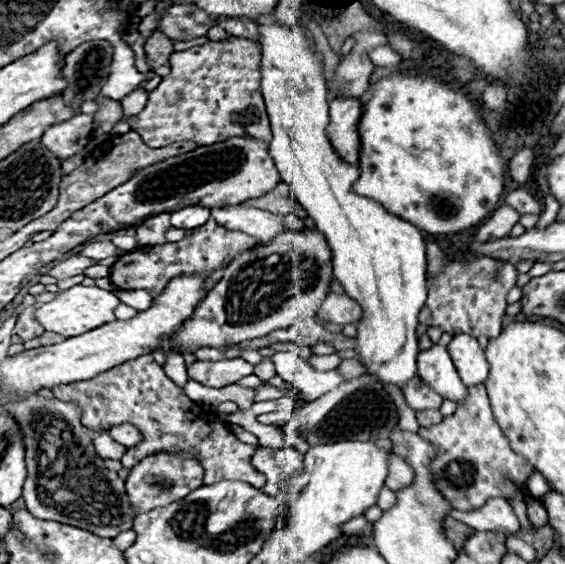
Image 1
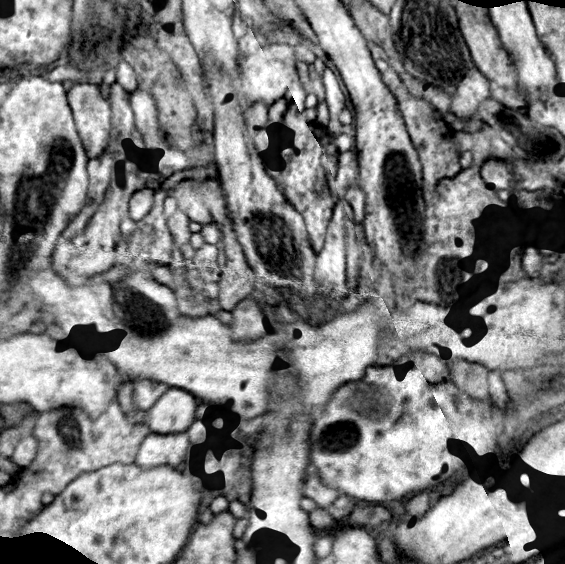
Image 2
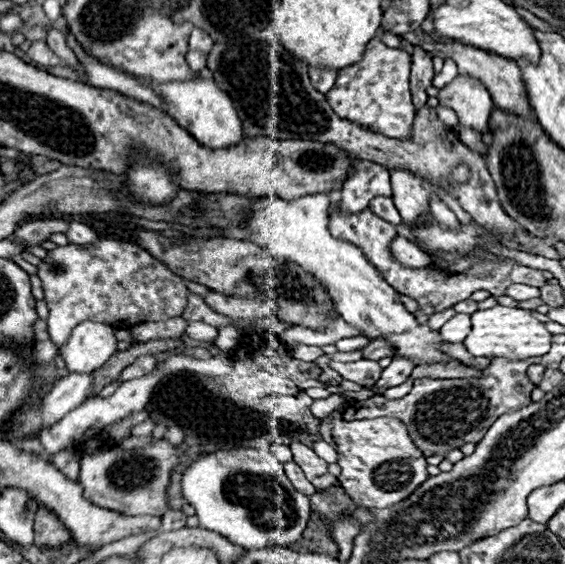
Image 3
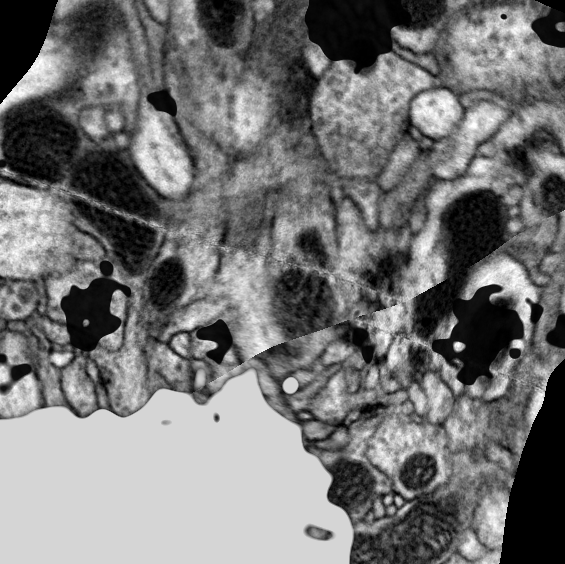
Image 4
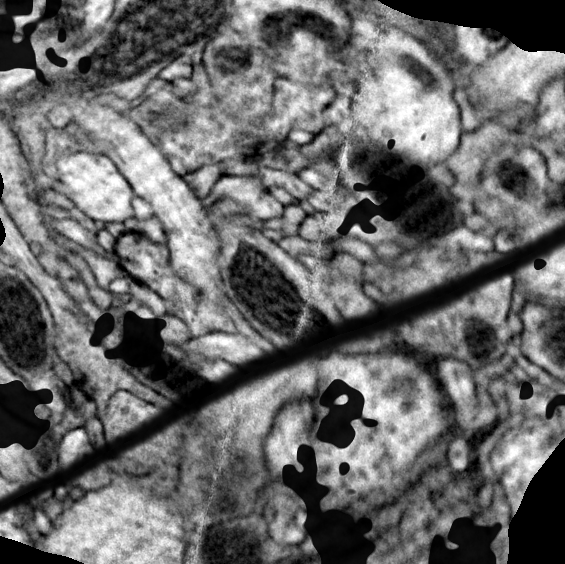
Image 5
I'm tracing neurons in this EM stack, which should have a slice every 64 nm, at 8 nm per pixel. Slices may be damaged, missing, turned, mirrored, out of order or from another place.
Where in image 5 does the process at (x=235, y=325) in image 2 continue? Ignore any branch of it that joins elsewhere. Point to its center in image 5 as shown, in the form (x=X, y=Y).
(x=348, y=297)

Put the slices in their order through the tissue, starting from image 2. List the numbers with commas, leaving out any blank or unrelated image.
2, 1, 5, 4, 3

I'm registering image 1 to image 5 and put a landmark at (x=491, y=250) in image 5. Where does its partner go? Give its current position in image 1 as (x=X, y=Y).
(x=441, y=399)

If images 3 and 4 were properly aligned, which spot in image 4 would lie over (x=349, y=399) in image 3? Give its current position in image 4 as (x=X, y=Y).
(x=363, y=406)

